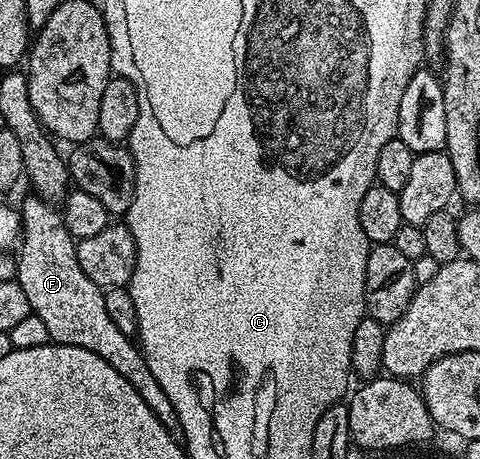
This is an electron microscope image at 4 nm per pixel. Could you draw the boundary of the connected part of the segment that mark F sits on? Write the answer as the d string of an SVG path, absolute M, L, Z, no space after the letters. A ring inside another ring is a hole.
M30 192L27 195L20 205L21 237L16 253L16 280L20 288L24 288L24 296L28 296L32 313L40 316L48 327L50 342L88 348L88 352L96 352L100 360L108 360L108 364L140 392L140 400L152 408L156 420L164 424L172 440L185 443L180 416L176 416L172 400L168 400L164 388L160 388L156 376L152 376L135 339L112 324L112 316L108 316L108 307L104 305L103 290L84 276L84 268L80 268L80 260L76 260L76 239L68 232L61 209L55 203L46 202L39 194Z

